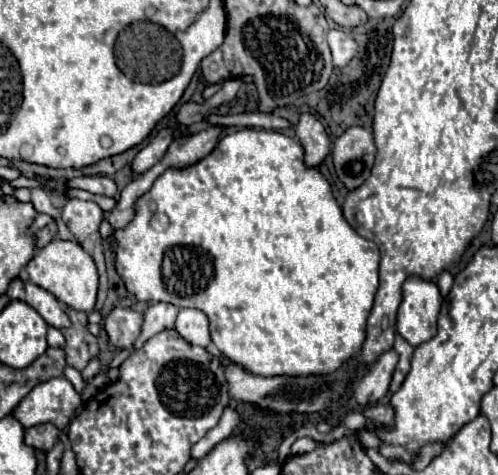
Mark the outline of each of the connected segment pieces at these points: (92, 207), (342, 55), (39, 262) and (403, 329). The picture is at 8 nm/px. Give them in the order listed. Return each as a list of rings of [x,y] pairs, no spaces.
[[[68,199],[62,209],[62,221],[74,233],[74,237],[82,243],[90,233],[98,231],[102,223],[104,211],[94,201]]]
[[[332,29],[328,33],[328,43],[332,49],[334,67],[346,67],[352,61],[352,57],[358,53],[356,41],[344,29]]]
[[[54,239],[44,249],[36,251],[36,255],[26,265],[30,281],[46,291],[50,291],[58,301],[66,303],[76,311],[90,313],[96,305],[96,291],[98,291],[98,271],[94,259],[80,247],[76,241],[62,241]]]
[[[410,277],[402,287],[402,305],[398,309],[398,333],[412,345],[418,347],[436,335],[436,321],[442,307],[442,297],[436,283]]]

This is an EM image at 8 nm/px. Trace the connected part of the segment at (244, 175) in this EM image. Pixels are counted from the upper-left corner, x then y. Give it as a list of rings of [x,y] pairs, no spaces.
[[[242,129],[220,139],[216,149],[194,165],[182,169],[166,169],[146,191],[138,197],[134,205],[136,217],[124,227],[114,231],[116,237],[116,271],[122,277],[126,289],[138,299],[148,303],[172,303],[174,307],[196,307],[202,309],[210,319],[212,343],[218,351],[248,369],[254,375],[274,377],[274,375],[312,375],[330,373],[348,361],[356,351],[360,351],[366,337],[366,321],[374,305],[374,295],[378,291],[378,245],[362,235],[358,235],[344,219],[340,205],[332,197],[328,181],[318,169],[308,169],[304,165],[304,149],[288,135],[266,129]]]

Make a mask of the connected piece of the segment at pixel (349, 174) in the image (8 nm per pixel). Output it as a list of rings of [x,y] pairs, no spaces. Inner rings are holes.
[[[350,127],[334,141],[334,169],[346,189],[356,189],[368,179],[374,155],[374,137],[364,127]]]

